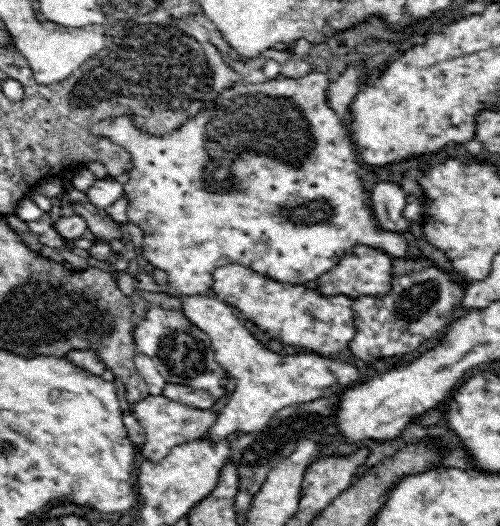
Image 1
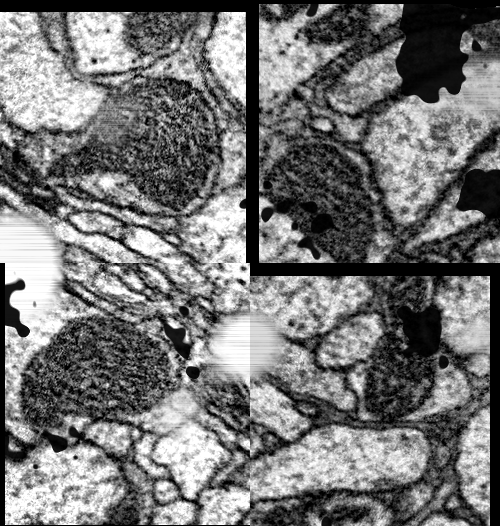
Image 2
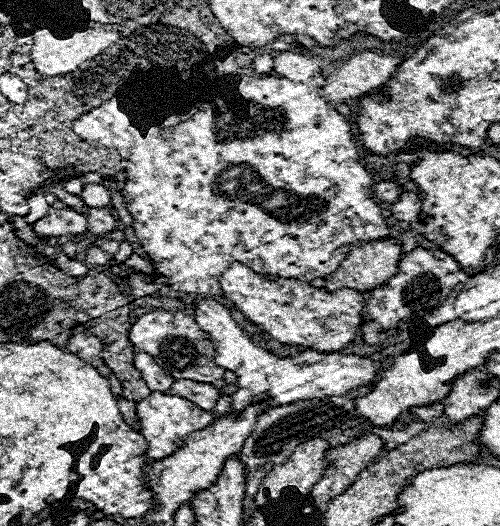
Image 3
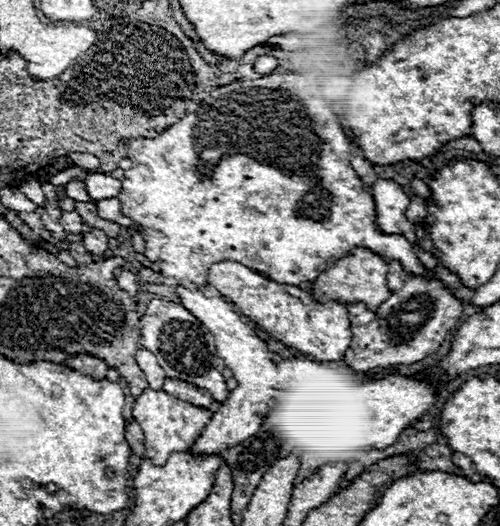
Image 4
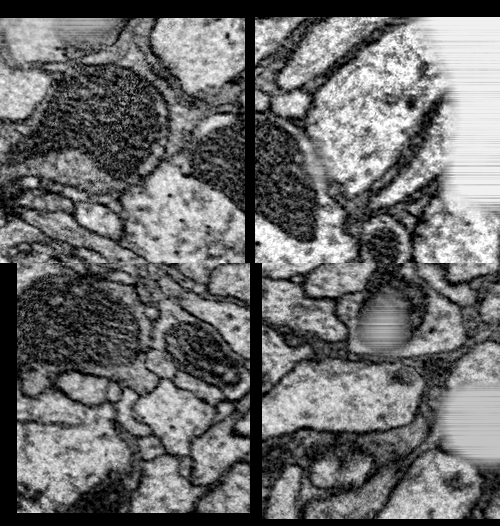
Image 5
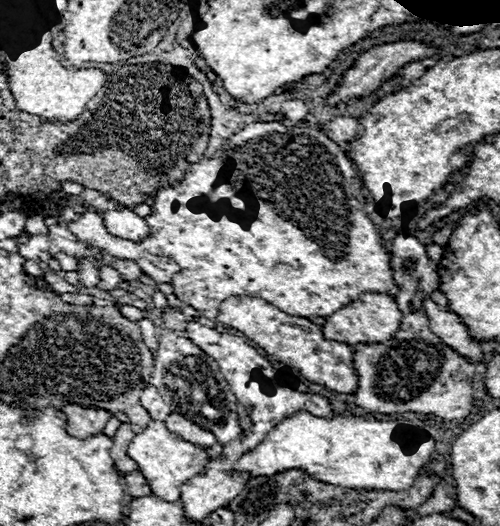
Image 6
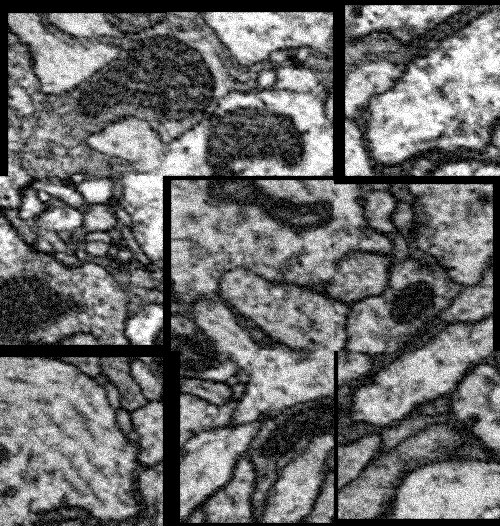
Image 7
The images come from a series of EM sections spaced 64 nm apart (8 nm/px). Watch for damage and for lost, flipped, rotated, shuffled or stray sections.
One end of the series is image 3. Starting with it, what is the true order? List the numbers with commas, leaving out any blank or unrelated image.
3, 7, 1, 4, 6, 5, 2

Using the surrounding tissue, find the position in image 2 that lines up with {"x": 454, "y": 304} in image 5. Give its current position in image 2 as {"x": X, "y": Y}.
{"x": 463, "y": 368}

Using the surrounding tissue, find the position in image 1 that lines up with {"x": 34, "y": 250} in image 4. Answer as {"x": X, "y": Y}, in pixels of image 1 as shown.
{"x": 37, "y": 257}

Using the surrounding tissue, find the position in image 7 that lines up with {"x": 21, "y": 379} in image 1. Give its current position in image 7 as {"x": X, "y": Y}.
{"x": 16, "y": 385}

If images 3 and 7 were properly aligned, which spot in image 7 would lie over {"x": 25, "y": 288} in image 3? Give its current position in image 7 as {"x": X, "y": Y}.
{"x": 21, "y": 282}

